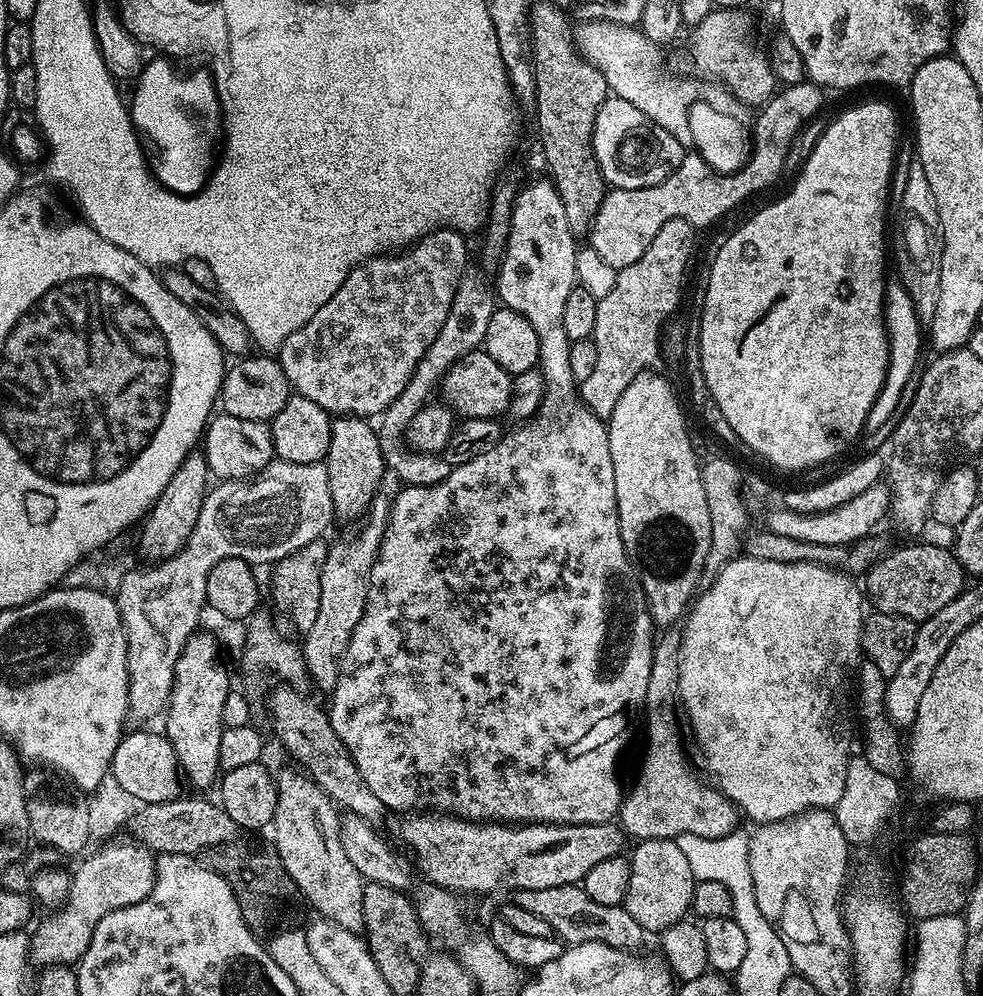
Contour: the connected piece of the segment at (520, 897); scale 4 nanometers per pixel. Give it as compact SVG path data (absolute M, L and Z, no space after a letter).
M580 884L566 886L550 886L550 890L522 890L515 893L514 902L522 906L522 910L530 910L537 918L547 922L553 933L565 945L571 946L582 942L602 942L606 946L625 950L640 950L646 939L646 933L623 906L602 906L602 902L594 902L590 894Z

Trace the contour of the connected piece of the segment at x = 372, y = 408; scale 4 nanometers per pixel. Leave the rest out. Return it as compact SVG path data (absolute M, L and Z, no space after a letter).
M437 228L436 231L427 232L415 244L397 251L395 254L371 256L369 260L363 260L358 267L353 268L352 273L346 278L346 282L342 282L342 286L338 286L338 294L334 294L334 298L330 298L330 302L326 302L326 306L322 306L322 310L318 310L318 314L314 314L314 318L310 318L310 322L306 322L306 326L294 330L294 334L290 334L290 338L286 338L286 342L278 350L278 359L286 374L291 391L297 396L310 398L310 402L318 402L318 406L322 406L322 410L326 410L330 414L363 416L365 418L374 416L376 418L384 413L387 407L401 394L411 375L414 374L419 360L426 354L426 350L429 349L430 344L438 336L439 330L442 329L446 316L450 314L455 291L458 290L460 279L463 278L469 267L467 265L468 244L464 240L467 240L465 233L458 232L455 228Z

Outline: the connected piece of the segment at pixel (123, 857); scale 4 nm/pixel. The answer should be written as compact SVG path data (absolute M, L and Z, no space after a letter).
M132 838L127 839L121 844L107 843L99 847L93 856L85 855L80 869L71 873L68 898L63 907L53 911L52 917L42 921L36 933L31 933L33 965L75 965L86 954L90 938L94 938L94 930L106 914L134 906L152 893L156 885L156 856L146 845Z

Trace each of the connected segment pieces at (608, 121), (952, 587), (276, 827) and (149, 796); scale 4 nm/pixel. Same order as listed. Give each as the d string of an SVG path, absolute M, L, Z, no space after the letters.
M608 95L594 118L592 131L594 158L603 166L604 179L612 188L638 190L646 186L658 186L670 175L686 155L685 145L674 138L662 126L658 126L638 106L626 102L626 98Z
M908 544L891 552L881 556L866 573L866 596L875 611L902 614L919 622L964 591L966 573L955 551L947 552L936 544Z
M292 768L275 773L277 805L270 825L276 843L274 851L292 879L295 891L300 891L320 911L317 913L321 917L351 932L363 933L362 898L366 881L354 870L350 858L346 858L346 850L342 850L338 806L311 776Z
M132 732L120 737L118 750L110 754L110 776L129 794L142 798L145 804L166 803L179 797L182 773L167 736L156 732Z

